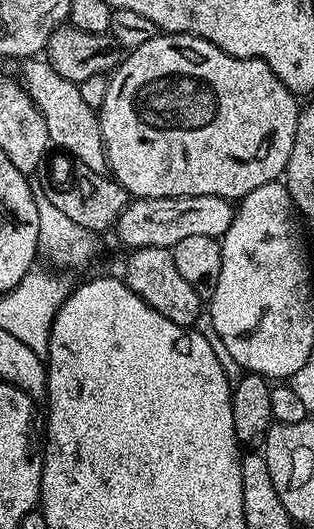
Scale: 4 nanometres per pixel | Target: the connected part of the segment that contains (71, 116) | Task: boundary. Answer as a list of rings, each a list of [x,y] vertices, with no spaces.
[[[30,58],[20,68],[20,83],[24,84],[26,94],[35,102],[43,122],[47,122],[50,145],[54,149],[62,148],[63,151],[70,152],[76,163],[87,166],[90,170],[108,173],[109,163],[101,137],[99,112],[83,102],[80,84],[63,78],[63,74],[57,73],[45,58]]]

